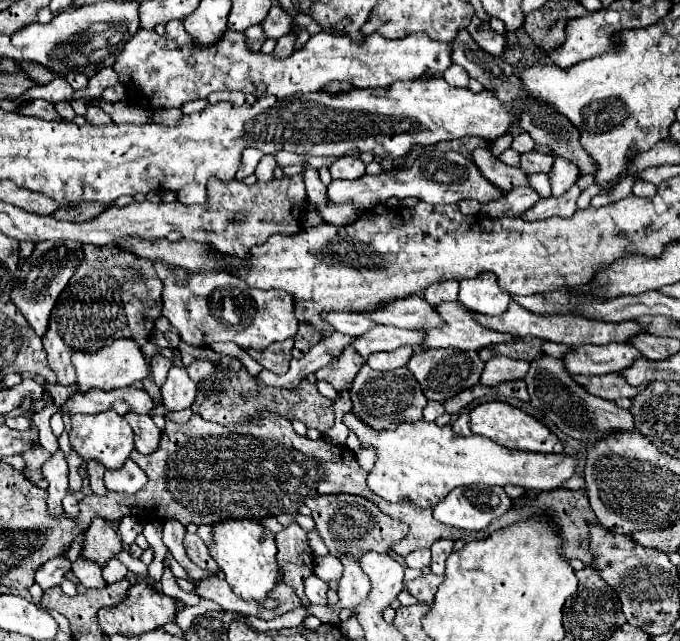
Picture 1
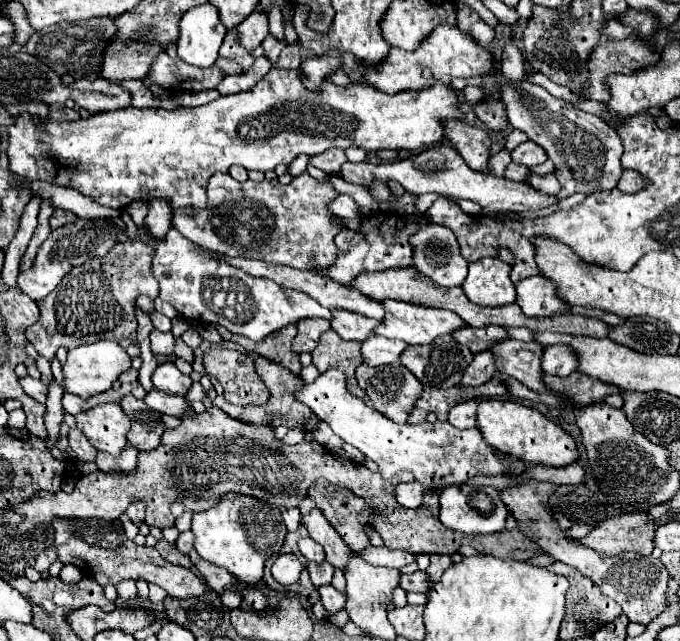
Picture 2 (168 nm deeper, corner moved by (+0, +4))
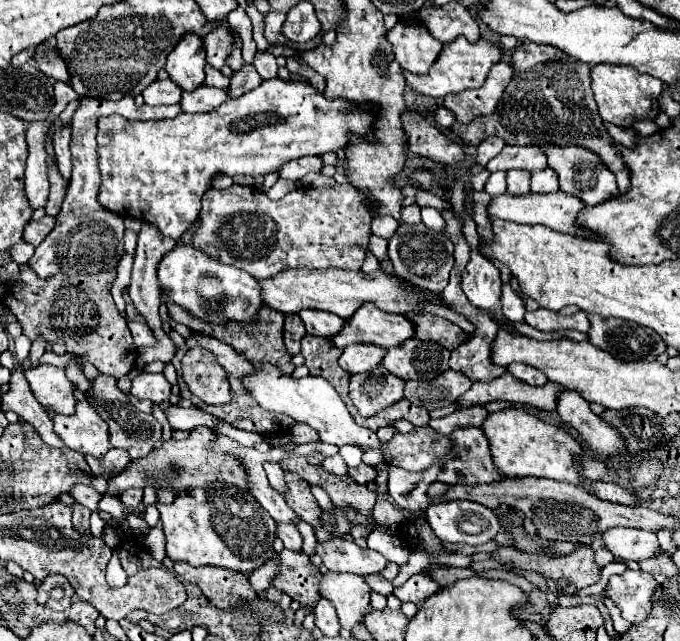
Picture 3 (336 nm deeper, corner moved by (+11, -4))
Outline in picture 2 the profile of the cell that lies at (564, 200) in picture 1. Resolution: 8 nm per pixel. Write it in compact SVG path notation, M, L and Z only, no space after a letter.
M493 69L493 79L505 105L509 123L523 131L533 143L541 145L547 157L555 163L555 175L561 183L557 199L565 199L573 193L595 193L601 189L615 189L621 179L621 153L623 143L617 131L611 131L599 117L571 107L563 99L555 99L543 87L523 81L505 79L501 69Z

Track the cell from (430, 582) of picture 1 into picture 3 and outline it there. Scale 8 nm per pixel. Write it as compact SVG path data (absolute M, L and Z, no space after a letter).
M364 575L364 579L366 579L366 583L370 585L370 589L372 589L372 591L376 591L376 593L390 595L390 593L394 591L392 583L390 583L390 581L386 581L386 579L384 579L384 577L380 577L380 575Z

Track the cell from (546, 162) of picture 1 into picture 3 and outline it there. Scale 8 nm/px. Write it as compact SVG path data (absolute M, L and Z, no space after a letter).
M506 145L488 165L488 171L512 171L512 169L524 169L524 171L542 171L546 169L548 161L540 147L510 147Z

